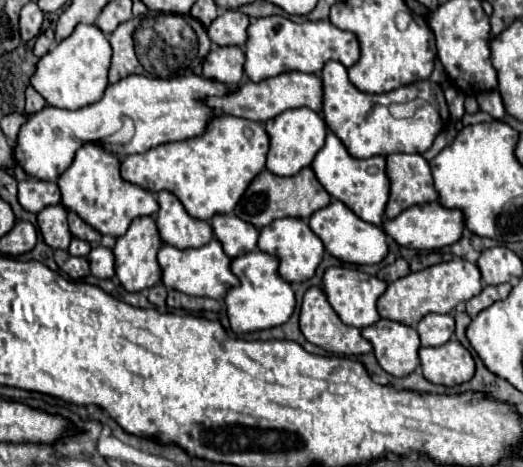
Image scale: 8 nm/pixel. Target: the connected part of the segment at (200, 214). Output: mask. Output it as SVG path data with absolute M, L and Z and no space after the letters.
M215 115L199 137L165 143L145 153L129 155L121 163L121 177L151 193L169 191L195 219L211 219L217 213L231 213L249 181L265 169L269 135L261 123Z

